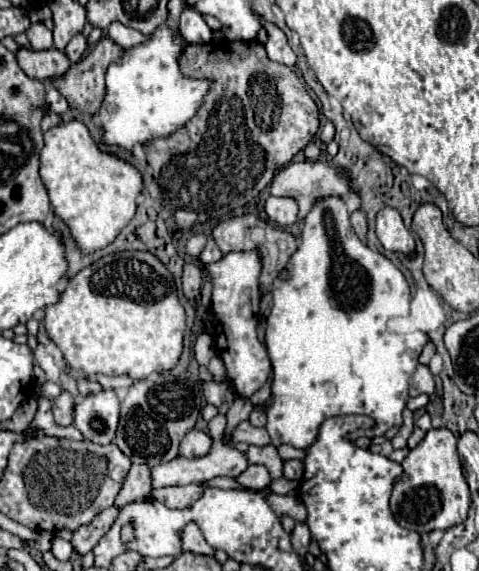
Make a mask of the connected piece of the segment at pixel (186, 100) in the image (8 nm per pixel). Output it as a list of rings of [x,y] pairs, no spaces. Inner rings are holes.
[[[162,24],[150,32],[146,42],[124,48],[122,60],[108,66],[106,96],[98,112],[102,120],[104,144],[120,146],[126,152],[132,152],[136,144],[144,146],[154,138],[172,136],[178,128],[182,128],[182,124],[186,124],[186,120],[196,116],[212,80],[182,76],[178,58],[186,46],[188,42],[184,36]]]

